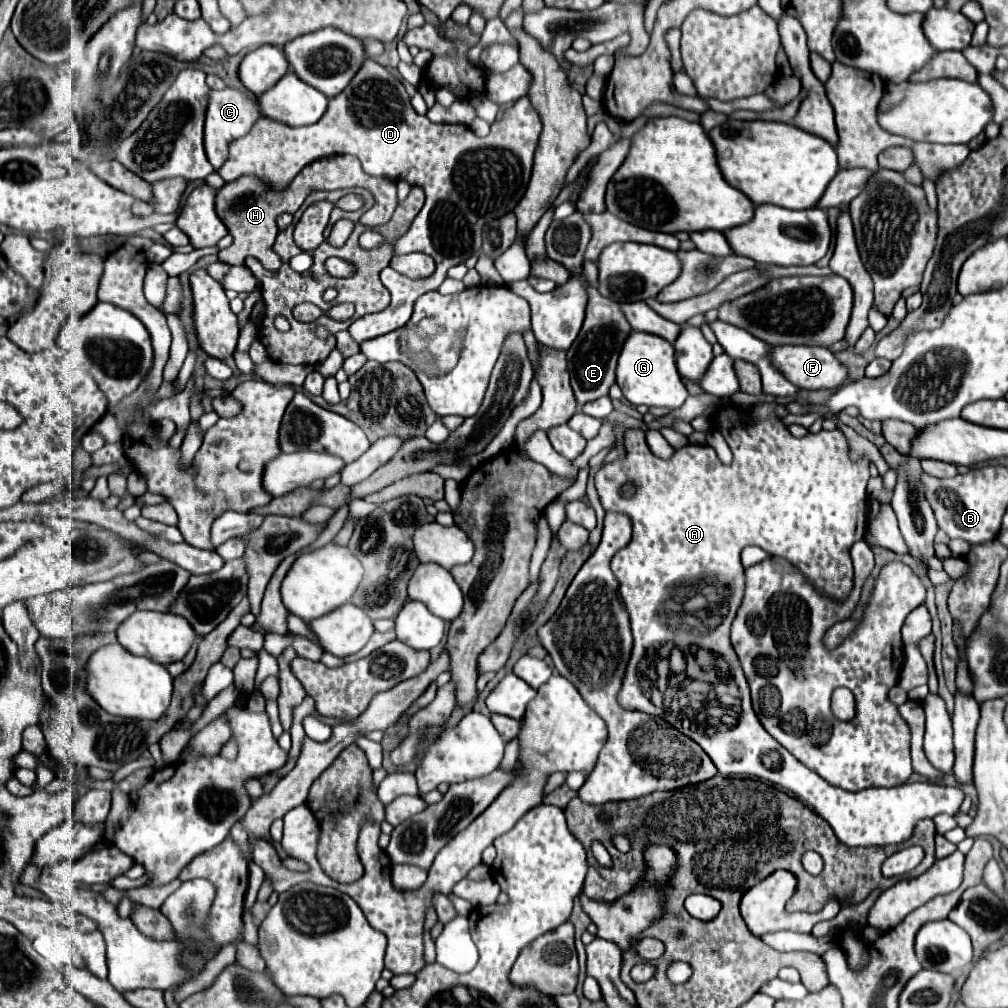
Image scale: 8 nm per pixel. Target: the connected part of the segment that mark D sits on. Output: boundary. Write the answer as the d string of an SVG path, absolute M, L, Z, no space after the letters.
M366 59L366 63L362 65L362 71L358 71L358 75L348 83L348 87L340 95L330 99L330 107L318 123L306 125L306 127L288 127L286 123L274 121L268 117L260 119L254 125L254 129L250 131L250 135L244 135L230 143L228 161L222 165L222 169L218 169L218 173L224 181L234 181L242 175L258 175L272 189L278 191L278 189L288 187L288 183L308 163L322 159L322 157L336 155L336 153L338 155L350 153L360 159L362 169L368 175L388 177L392 181L404 179L404 181L424 189L426 203L424 203L422 211L416 215L410 229L402 237L392 241L392 249L394 249L394 255L406 255L412 251L428 253L436 261L436 273L430 279L412 280L390 266L384 268L380 273L380 279L390 292L390 307L384 309L382 313L364 315L348 327L348 333L352 335L352 339L358 345L362 345L368 339L376 339L380 335L386 335L390 331L404 327L412 315L412 307L414 307L416 299L422 293L436 291L442 285L442 281L446 279L446 273L450 267L464 263L472 255L480 255L480 233L482 233L482 227L486 225L486 221L514 211L514 207L526 193L540 133L542 133L542 121L528 97L518 99L510 109L506 109L504 117L494 121L488 137L474 135L474 131L470 131L466 125L448 125L448 123L436 125L426 115L418 115L412 109L410 97L408 97L404 85L394 75L390 75L386 71L386 67L382 67L380 63L376 63L372 59Z

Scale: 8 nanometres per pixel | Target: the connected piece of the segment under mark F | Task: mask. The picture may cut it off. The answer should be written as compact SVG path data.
M774 347L778 365L802 389L838 389L848 381L848 369L824 347Z

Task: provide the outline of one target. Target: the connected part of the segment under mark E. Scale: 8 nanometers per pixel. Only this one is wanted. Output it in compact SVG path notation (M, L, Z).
M588 287L588 305L586 305L586 319L580 329L578 339L572 343L568 351L568 369L572 377L574 397L578 407L608 395L610 387L616 383L616 363L622 351L624 341L632 333L632 327L622 313L620 305L612 299L606 299L598 293L598 289Z

